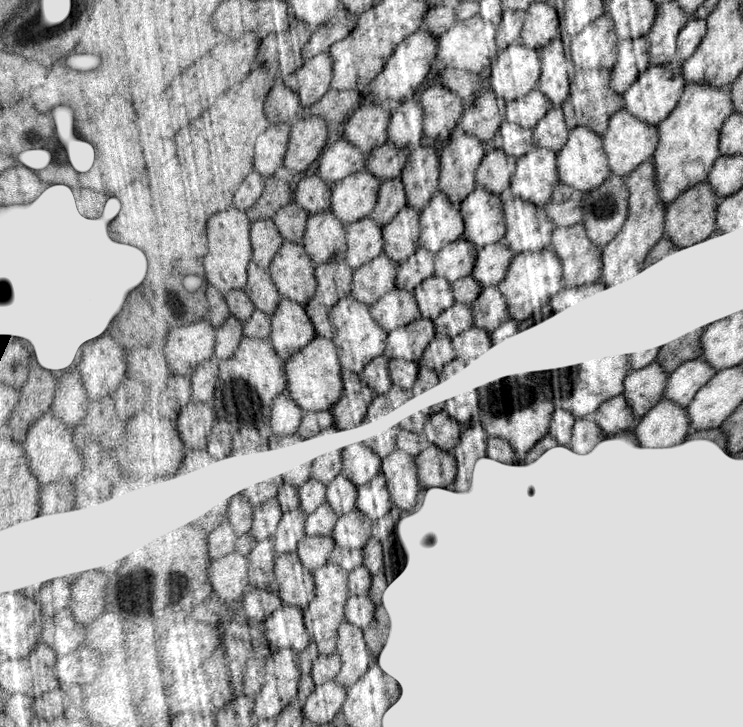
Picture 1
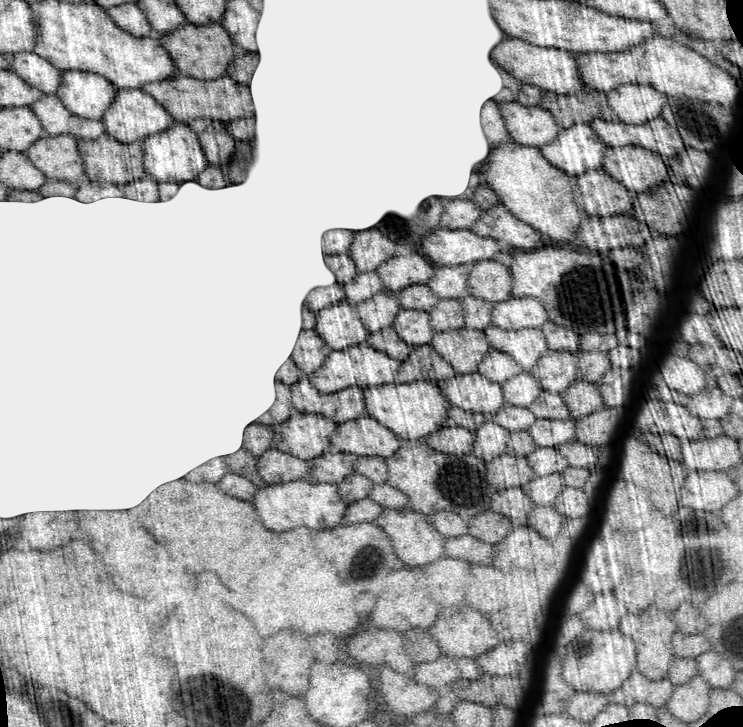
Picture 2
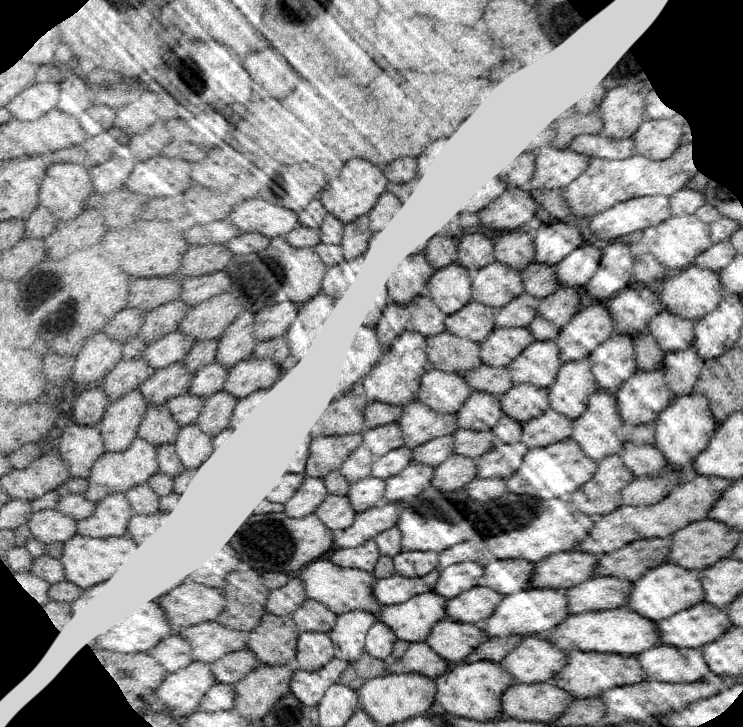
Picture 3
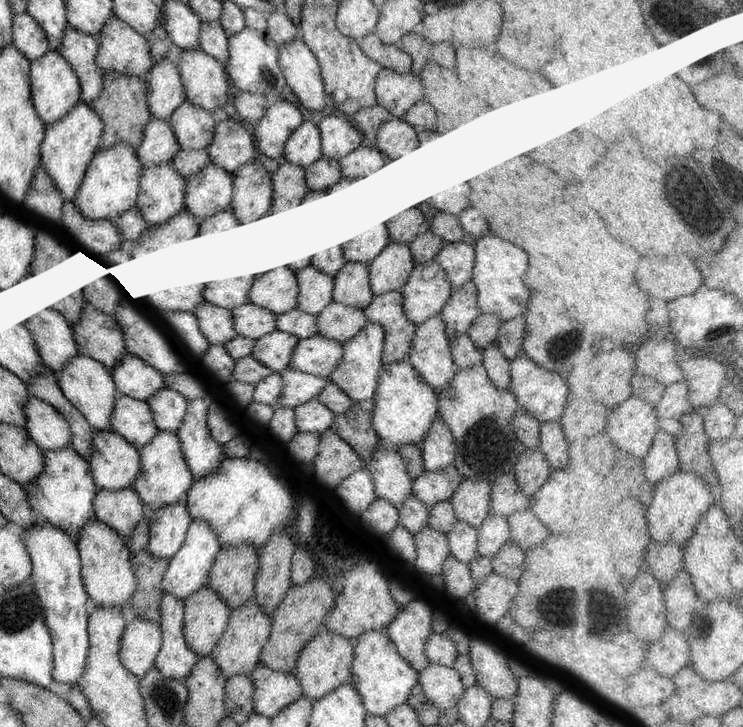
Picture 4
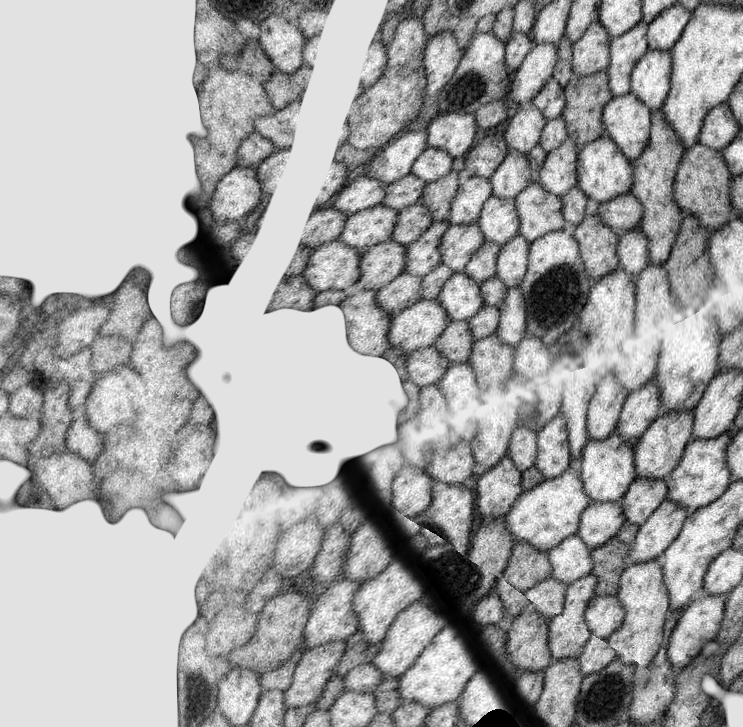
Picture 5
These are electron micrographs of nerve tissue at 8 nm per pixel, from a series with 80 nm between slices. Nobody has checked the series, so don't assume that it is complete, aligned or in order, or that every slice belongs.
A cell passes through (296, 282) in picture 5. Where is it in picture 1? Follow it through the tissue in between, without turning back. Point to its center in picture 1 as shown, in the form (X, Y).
(294, 275)

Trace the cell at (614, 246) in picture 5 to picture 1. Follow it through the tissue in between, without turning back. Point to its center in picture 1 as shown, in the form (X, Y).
(582, 259)

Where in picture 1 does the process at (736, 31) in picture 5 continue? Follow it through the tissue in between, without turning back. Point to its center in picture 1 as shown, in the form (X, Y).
(689, 140)

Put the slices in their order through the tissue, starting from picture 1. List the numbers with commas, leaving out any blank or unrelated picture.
1, 3, 4, 2, 5

